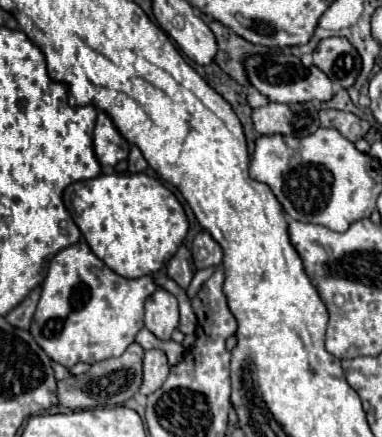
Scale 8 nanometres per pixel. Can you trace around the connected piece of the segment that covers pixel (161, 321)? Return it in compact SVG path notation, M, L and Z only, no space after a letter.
M157 289L145 301L145 327L159 339L171 339L173 329L179 325L177 299L163 289Z

